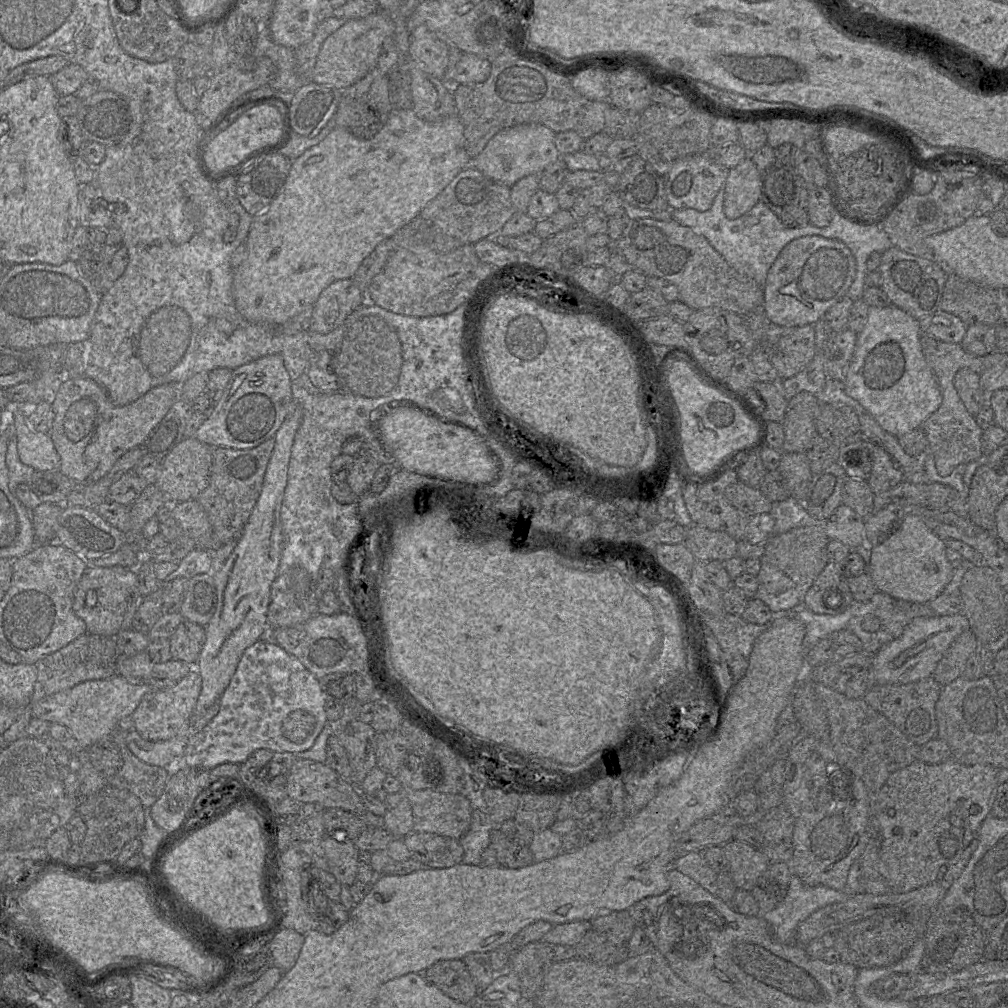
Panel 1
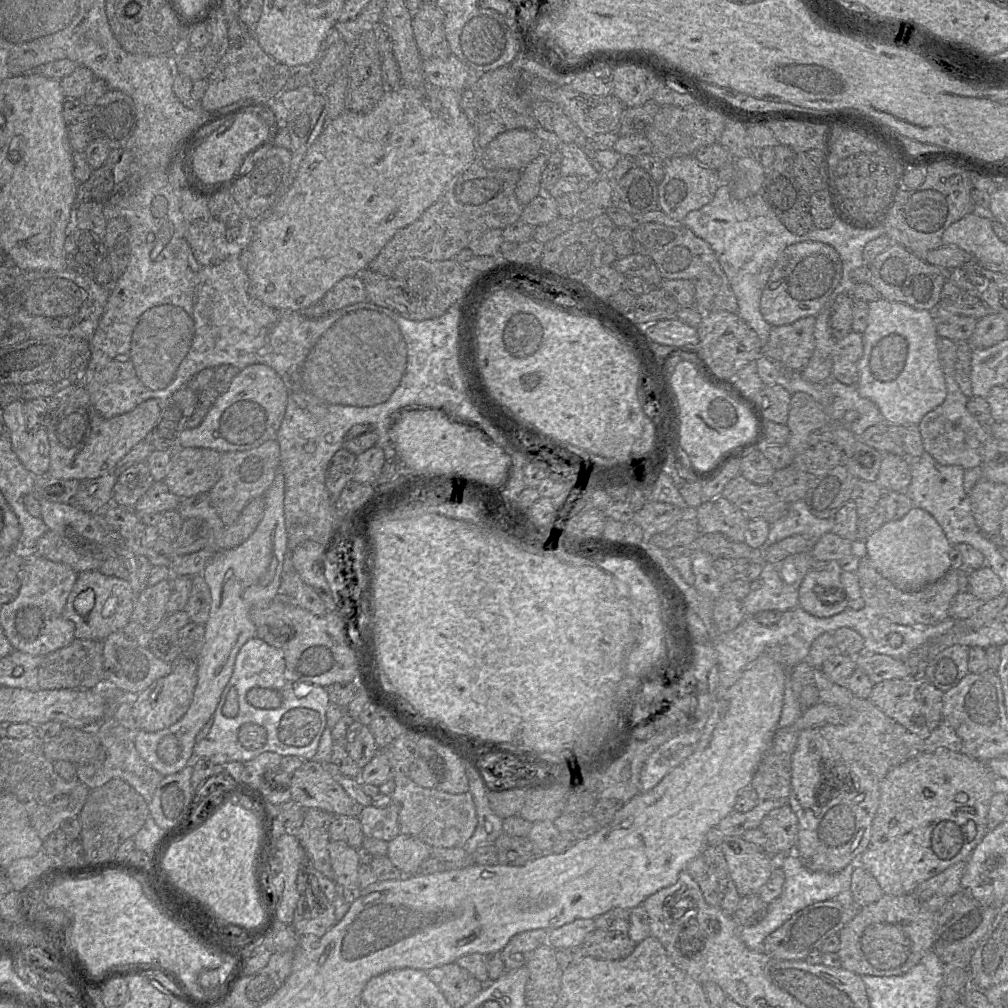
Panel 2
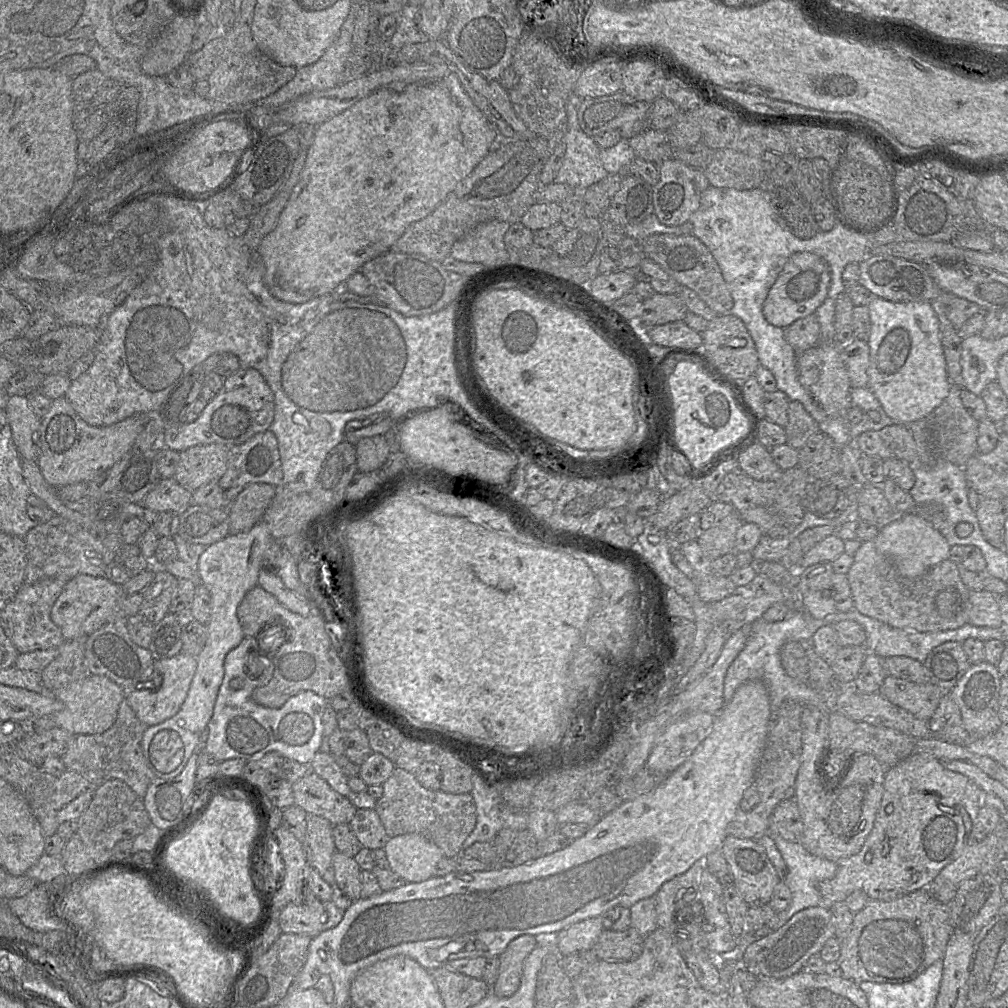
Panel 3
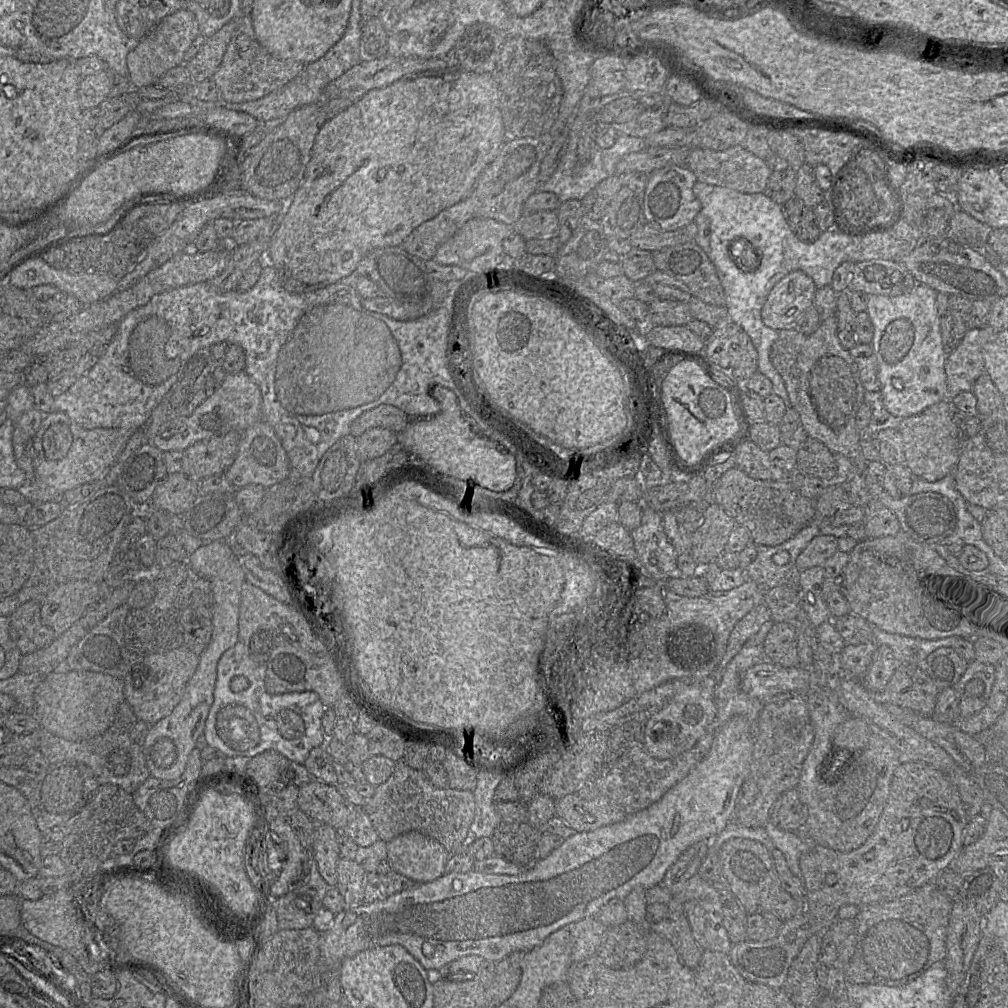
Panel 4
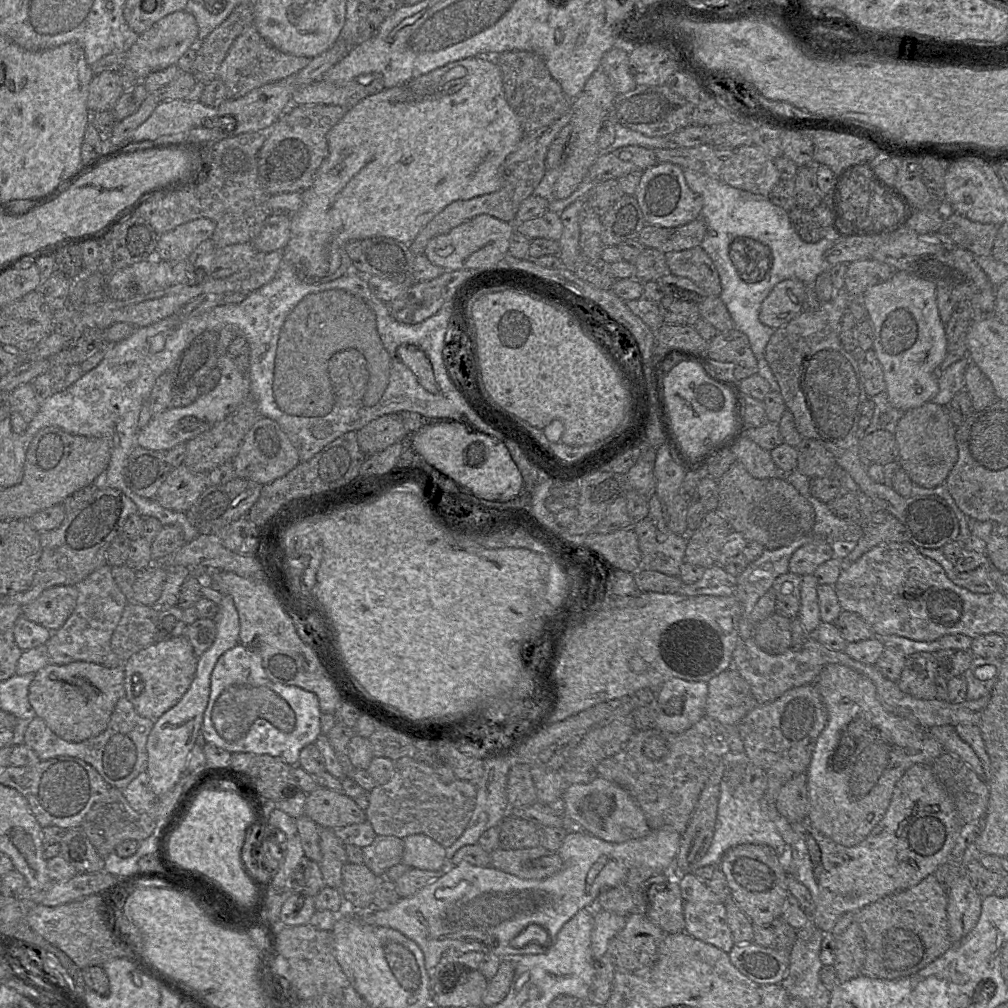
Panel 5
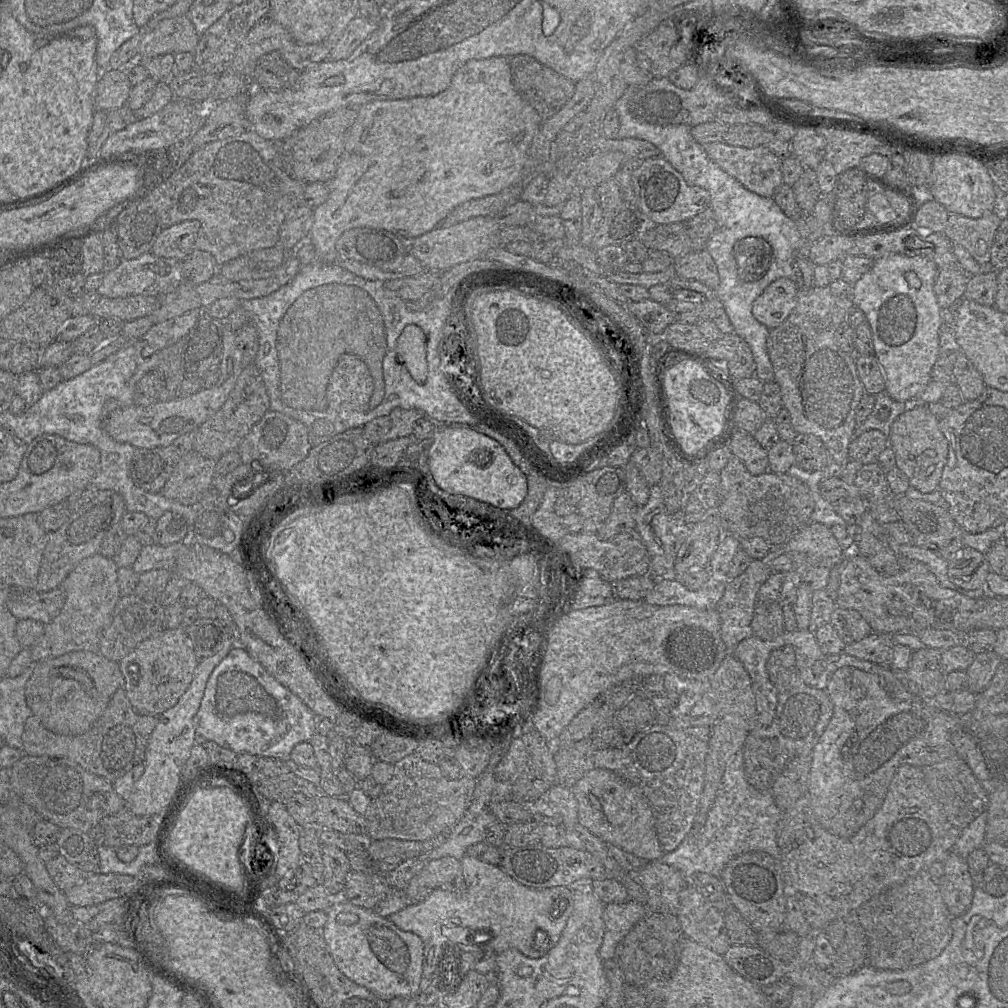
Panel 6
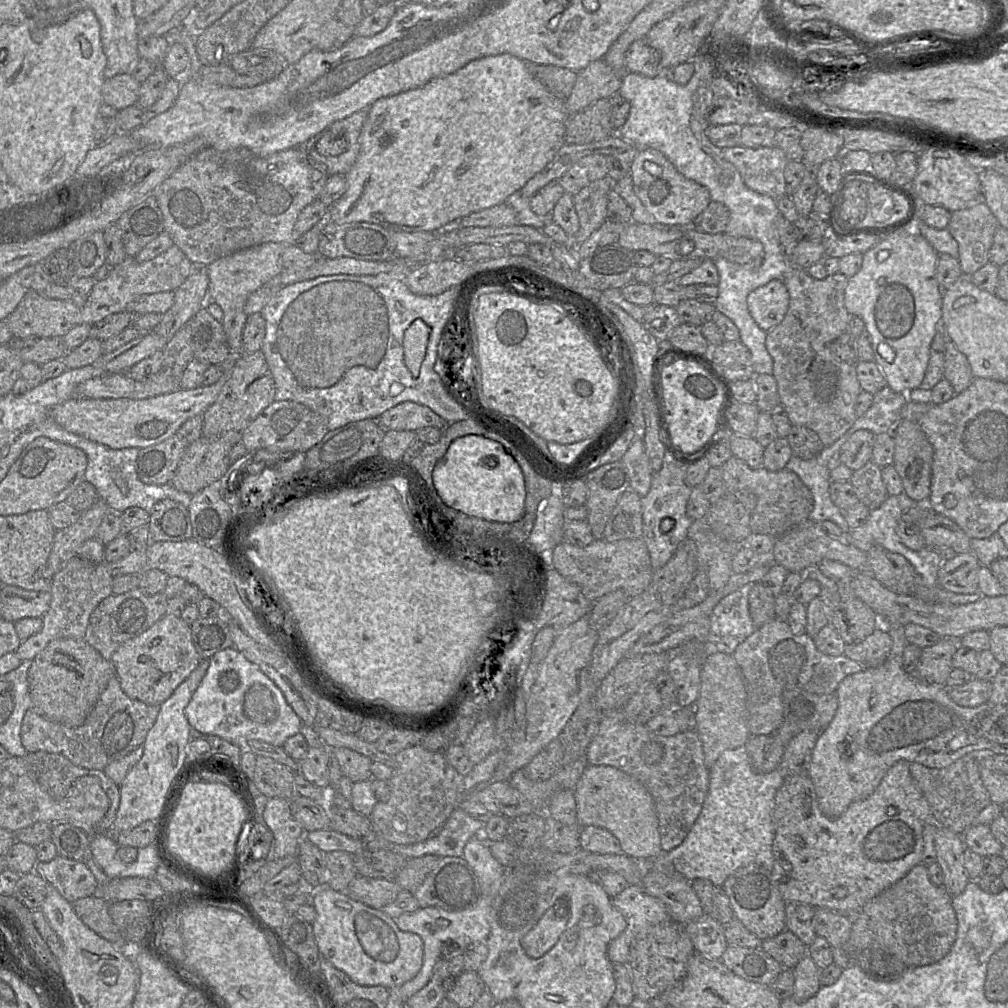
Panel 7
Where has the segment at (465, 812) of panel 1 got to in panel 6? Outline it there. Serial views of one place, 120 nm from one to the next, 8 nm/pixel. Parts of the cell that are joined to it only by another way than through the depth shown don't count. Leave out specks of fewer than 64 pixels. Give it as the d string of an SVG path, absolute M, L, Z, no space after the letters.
M415 752L394 763L391 779L383 785L381 793L371 798L365 817L367 833L372 840L397 838L402 840L424 841L443 839L448 835L468 809L475 789L476 778L462 775L456 779L447 778L436 763L428 762Z

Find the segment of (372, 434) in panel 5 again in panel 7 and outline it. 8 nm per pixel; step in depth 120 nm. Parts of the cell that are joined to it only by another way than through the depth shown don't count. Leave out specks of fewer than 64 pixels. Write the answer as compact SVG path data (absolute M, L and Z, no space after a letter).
M405 401L388 409L377 420L385 431L417 431L423 427L444 429L447 425L429 407L412 401Z

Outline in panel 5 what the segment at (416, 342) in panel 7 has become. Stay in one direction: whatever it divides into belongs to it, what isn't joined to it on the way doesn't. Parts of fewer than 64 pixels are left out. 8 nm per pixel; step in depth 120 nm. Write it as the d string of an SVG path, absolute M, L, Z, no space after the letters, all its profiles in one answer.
M402 344L397 348L397 357L415 374L421 386L432 394L439 393L432 364L427 355L413 344Z

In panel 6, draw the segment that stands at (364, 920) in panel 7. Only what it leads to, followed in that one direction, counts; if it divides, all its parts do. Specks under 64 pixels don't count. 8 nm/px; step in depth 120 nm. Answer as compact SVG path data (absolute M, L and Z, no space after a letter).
M344 890L342 896L333 897L326 913L327 922L321 933L336 966L346 977L386 1001L395 997L412 999L419 993L423 975L424 944L417 934L401 930L388 917L377 914L373 909L354 905L344 897Z

